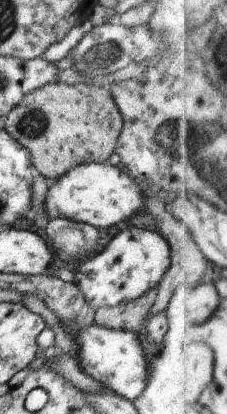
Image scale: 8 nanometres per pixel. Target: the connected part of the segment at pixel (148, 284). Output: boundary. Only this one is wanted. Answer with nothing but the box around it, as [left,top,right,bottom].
[74,224,171,309]

